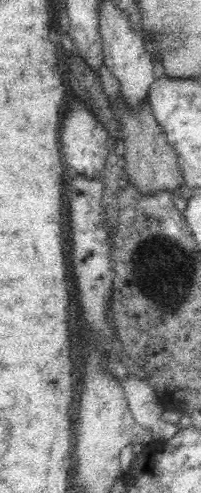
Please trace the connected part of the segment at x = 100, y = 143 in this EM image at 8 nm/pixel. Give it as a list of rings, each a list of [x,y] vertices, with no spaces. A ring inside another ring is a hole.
[[[78,99],[71,102],[71,110],[61,120],[58,132],[60,140],[60,152],[63,156],[63,163],[73,168],[76,173],[89,179],[103,178],[103,171],[109,150],[107,147],[107,130],[101,126],[97,118],[85,107],[85,103]]]

